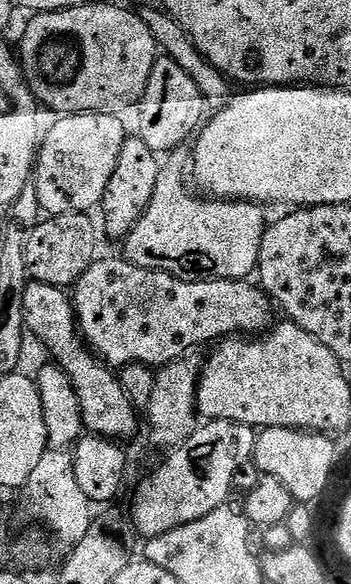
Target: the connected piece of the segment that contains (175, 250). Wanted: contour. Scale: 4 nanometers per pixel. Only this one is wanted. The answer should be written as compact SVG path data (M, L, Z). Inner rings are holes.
M165 166L158 177L158 185L154 185L154 197L150 197L150 205L146 213L134 225L128 238L123 240L123 254L128 262L142 269L170 273L179 279L197 283L199 279L243 279L260 266L260 250L264 230L270 225L270 219L264 216L265 208L258 203L247 201L229 201L191 195L184 184L184 175L176 167Z

